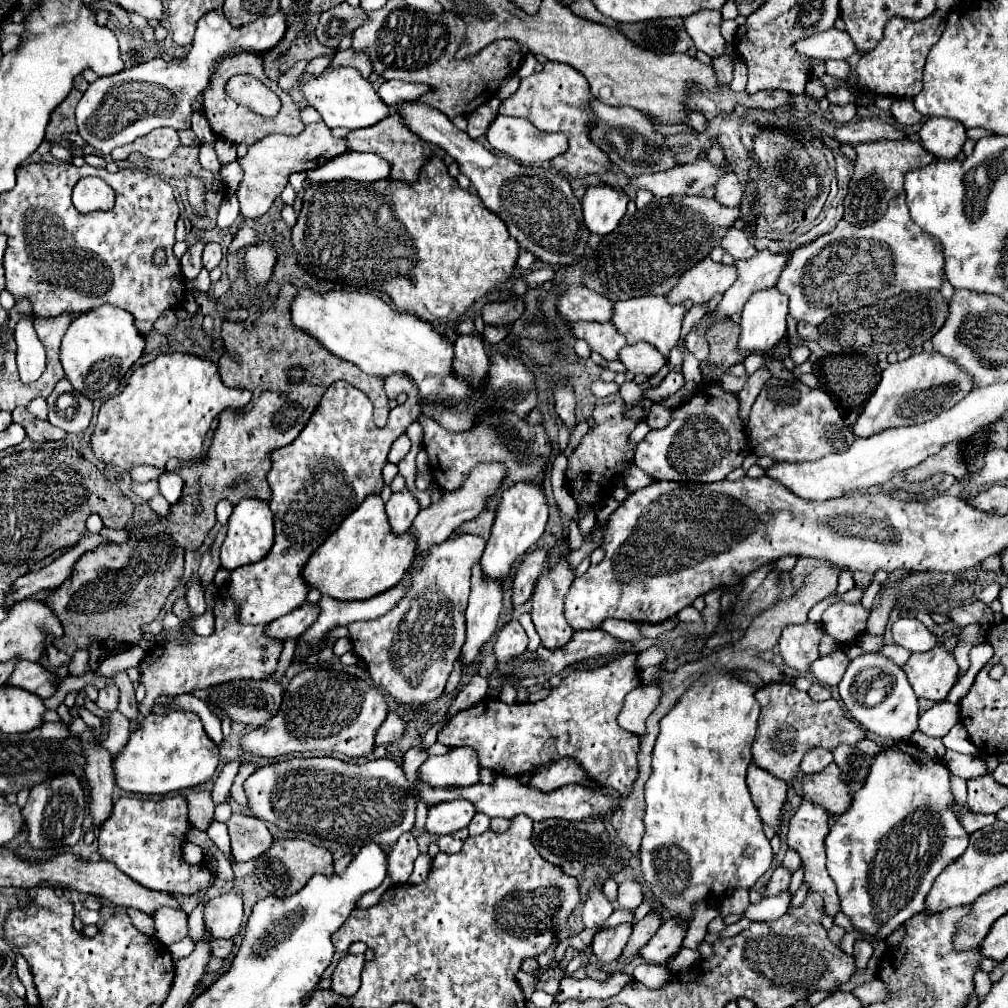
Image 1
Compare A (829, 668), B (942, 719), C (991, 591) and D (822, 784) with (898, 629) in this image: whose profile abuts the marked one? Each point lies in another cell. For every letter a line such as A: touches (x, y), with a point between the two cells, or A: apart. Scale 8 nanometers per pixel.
A: apart
B: apart
C: apart
D: apart

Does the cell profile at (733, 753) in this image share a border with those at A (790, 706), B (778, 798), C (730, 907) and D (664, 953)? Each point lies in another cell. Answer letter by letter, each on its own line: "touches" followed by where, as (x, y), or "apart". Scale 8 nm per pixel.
A: touches (757, 723)
B: touches (750, 793)
C: touches (733, 891)
D: touches (676, 921)

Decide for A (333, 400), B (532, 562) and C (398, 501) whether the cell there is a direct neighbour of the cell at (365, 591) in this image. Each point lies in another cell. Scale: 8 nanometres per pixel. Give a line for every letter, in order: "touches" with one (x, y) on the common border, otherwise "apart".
A: touches (329, 536)
B: apart
C: touches (390, 525)

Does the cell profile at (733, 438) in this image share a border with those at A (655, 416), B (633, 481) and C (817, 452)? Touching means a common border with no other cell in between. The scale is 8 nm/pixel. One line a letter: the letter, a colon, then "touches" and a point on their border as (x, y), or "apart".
A: touches (666, 425)
B: touches (644, 472)
C: touches (747, 439)

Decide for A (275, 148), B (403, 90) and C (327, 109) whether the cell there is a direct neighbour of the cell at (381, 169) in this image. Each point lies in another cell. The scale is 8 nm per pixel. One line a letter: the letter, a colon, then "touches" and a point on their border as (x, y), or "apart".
A: touches (326, 161)
B: apart
C: apart

